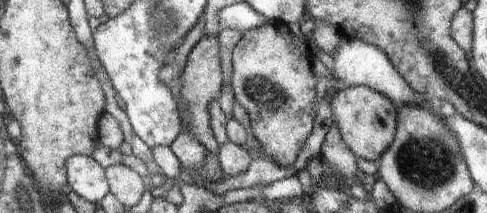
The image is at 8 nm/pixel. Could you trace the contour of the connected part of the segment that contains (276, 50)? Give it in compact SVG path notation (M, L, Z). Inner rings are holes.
M268 21L258 29L246 31L233 50L231 58L233 73L230 84L234 98L246 109L251 131L263 155L281 167L289 167L296 160L314 128L317 80L310 69L312 66L310 56L312 53L308 44L304 44L304 40L296 35L294 27Z

